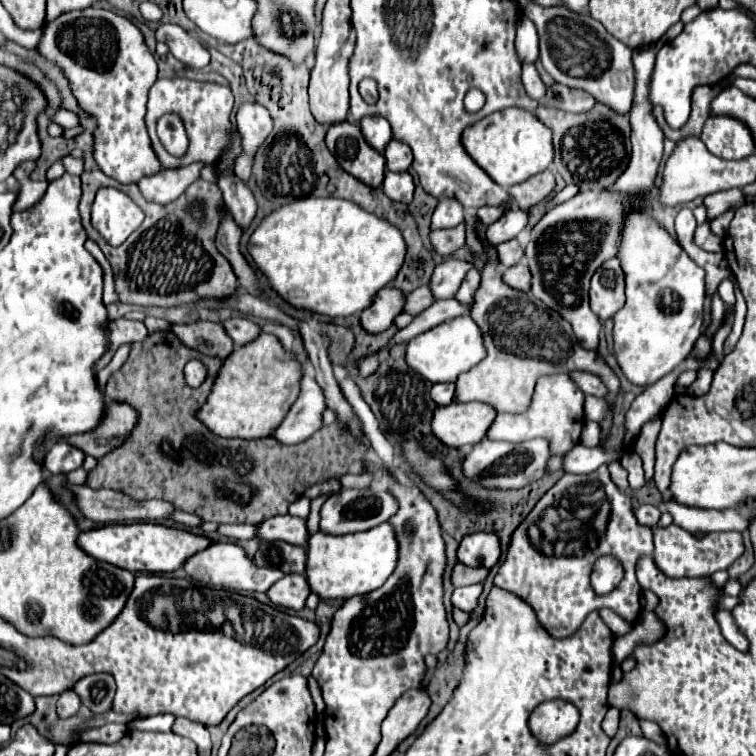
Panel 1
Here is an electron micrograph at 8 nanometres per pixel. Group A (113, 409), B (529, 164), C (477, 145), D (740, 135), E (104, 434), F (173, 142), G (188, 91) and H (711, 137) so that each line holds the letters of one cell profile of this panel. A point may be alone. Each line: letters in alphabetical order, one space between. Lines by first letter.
A E
B C
D H
F
G

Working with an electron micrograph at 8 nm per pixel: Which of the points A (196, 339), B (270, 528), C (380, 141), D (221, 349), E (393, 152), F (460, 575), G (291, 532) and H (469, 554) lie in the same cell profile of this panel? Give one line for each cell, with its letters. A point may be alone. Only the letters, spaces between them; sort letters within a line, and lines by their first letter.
A D
B G
C
E
F
H

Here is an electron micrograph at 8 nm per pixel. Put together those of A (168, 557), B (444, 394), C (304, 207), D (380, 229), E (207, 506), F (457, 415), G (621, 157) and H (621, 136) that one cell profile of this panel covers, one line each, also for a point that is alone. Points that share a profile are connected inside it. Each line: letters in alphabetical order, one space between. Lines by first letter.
A
B
C D
E
F
G H

